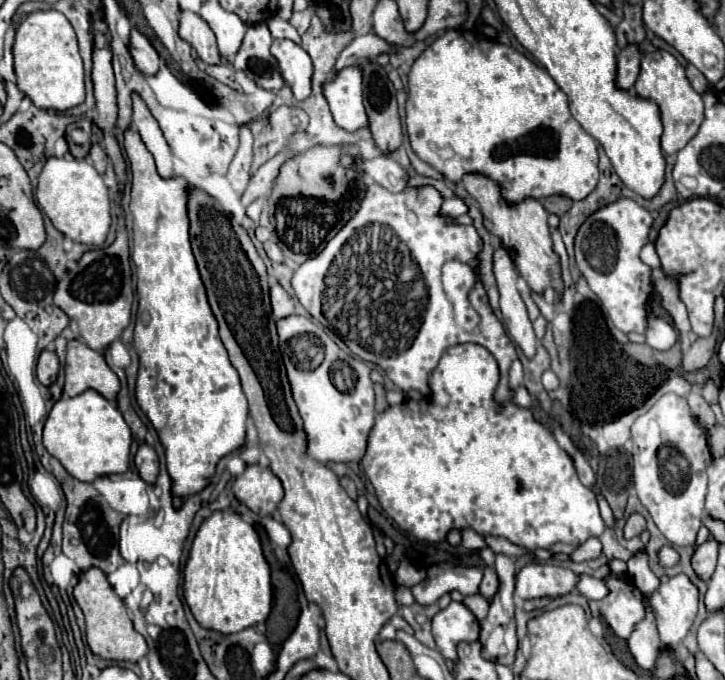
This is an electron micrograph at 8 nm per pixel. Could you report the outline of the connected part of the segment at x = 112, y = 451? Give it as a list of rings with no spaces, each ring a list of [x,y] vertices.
[[[87,390],[72,398],[62,395],[55,402],[45,422],[43,444],[47,452],[81,482],[93,482],[97,476],[125,474],[129,468],[131,430],[121,412],[95,390]]]

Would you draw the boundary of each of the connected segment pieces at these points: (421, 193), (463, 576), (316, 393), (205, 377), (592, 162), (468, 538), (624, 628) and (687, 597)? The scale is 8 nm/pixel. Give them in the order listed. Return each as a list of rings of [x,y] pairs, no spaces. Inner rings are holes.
[[[371,184],[365,192],[361,208],[357,214],[337,232],[335,238],[325,246],[325,250],[309,264],[301,264],[293,274],[293,290],[303,304],[303,308],[319,320],[325,328],[337,334],[345,346],[363,358],[365,362],[373,362],[381,366],[391,382],[395,382],[403,392],[417,390],[429,396],[427,376],[437,366],[445,348],[475,342],[485,346],[499,362],[501,370],[501,388],[495,390],[497,402],[511,402],[513,390],[509,388],[509,366],[517,358],[517,350],[511,338],[507,336],[503,324],[497,320],[489,306],[487,292],[479,278],[479,254],[483,250],[483,240],[473,226],[451,224],[449,216],[441,214],[443,196],[433,186],[421,188],[403,188],[401,192],[393,194],[377,184]],[[449,260],[459,260],[475,270],[475,288],[477,288],[477,304],[481,314],[481,324],[477,332],[461,330],[453,320],[453,306],[447,300],[443,286],[441,286],[441,266]]]
[[[439,564],[439,566],[433,566],[427,574],[427,580],[413,586],[411,592],[417,604],[429,606],[429,604],[435,604],[443,594],[451,590],[459,590],[463,596],[471,596],[479,590],[481,580],[483,580],[481,568],[461,568],[461,566]]]
[[[293,314],[277,320],[277,334],[293,400],[303,418],[307,454],[323,464],[359,462],[365,454],[367,438],[375,424],[375,394],[369,378],[369,366],[341,350],[323,328],[315,326],[305,316]],[[335,362],[343,364],[343,384],[337,384],[331,376],[331,366]]]
[[[127,128],[125,130],[123,146],[125,146],[125,154],[127,154],[127,160],[129,160],[129,168],[131,168],[131,202],[129,202],[129,210],[133,214],[133,254],[131,254],[131,258],[133,258],[135,268],[137,268],[137,298],[139,298],[137,320],[135,320],[135,340],[133,340],[133,348],[137,352],[137,356],[139,356],[139,374],[137,374],[135,400],[141,411],[151,420],[151,424],[155,426],[155,430],[159,432],[161,444],[165,446],[167,472],[173,478],[173,506],[179,508],[181,498],[203,490],[203,486],[207,484],[207,478],[215,472],[217,462],[225,454],[237,450],[243,444],[243,440],[245,440],[245,420],[247,420],[247,412],[249,410],[247,410],[245,394],[241,390],[239,374],[233,368],[233,364],[229,362],[227,350],[225,350],[225,346],[223,346],[223,342],[219,338],[219,326],[217,326],[217,320],[215,320],[215,316],[211,312],[211,306],[209,306],[209,300],[207,300],[207,292],[205,292],[205,286],[203,286],[203,280],[201,280],[201,274],[199,274],[199,268],[197,268],[193,250],[191,250],[191,240],[189,240],[189,214],[187,214],[187,202],[189,202],[189,192],[191,192],[189,182],[183,176],[161,178],[159,172],[157,172],[157,168],[155,168],[155,160],[151,156],[151,152],[147,150],[147,146],[143,146],[143,140],[139,138],[139,132],[137,130],[133,130],[133,128]]]
[[[447,30],[415,60],[409,72],[405,124],[409,140],[413,138],[415,154],[447,180],[459,182],[467,172],[481,172],[499,184],[501,194],[511,204],[529,196],[541,198],[551,194],[583,200],[597,186],[597,142],[571,116],[567,96],[547,70],[515,48],[471,30]]]
[[[470,528],[462,531],[462,544],[466,549],[472,551],[481,550],[487,546],[485,543],[484,537]]]
[[[607,578],[605,584],[609,588],[609,596],[603,598],[603,602],[589,602],[591,612],[593,616],[603,616],[611,630],[619,638],[627,640],[635,624],[645,616],[641,594],[629,578]]]
[[[677,574],[661,584],[651,596],[651,606],[657,616],[657,630],[665,648],[677,648],[689,632],[699,604],[699,590],[687,578]]]

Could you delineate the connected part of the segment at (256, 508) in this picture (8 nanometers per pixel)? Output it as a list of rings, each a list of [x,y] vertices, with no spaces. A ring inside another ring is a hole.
[[[247,466],[245,472],[235,478],[233,494],[255,514],[269,516],[281,502],[283,488],[271,470],[261,466]]]

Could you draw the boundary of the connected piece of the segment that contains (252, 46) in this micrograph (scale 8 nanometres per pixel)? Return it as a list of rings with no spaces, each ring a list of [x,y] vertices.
[[[267,22],[249,26],[243,38],[243,46],[239,48],[239,54],[235,54],[233,58],[233,66],[237,70],[243,70],[261,88],[279,90],[283,86],[283,78],[279,74],[275,58],[269,54],[271,42],[273,36],[269,32]]]

